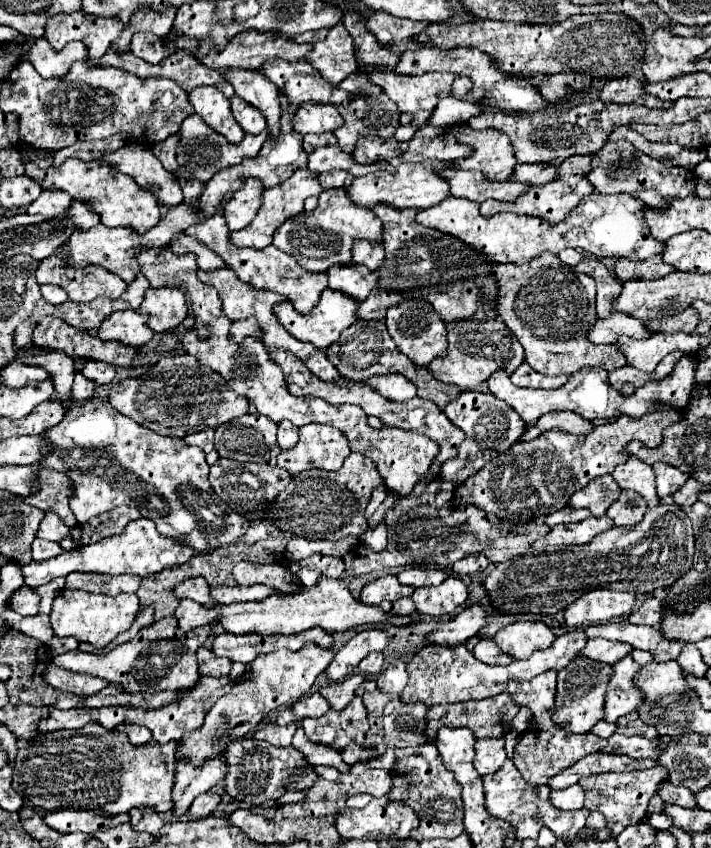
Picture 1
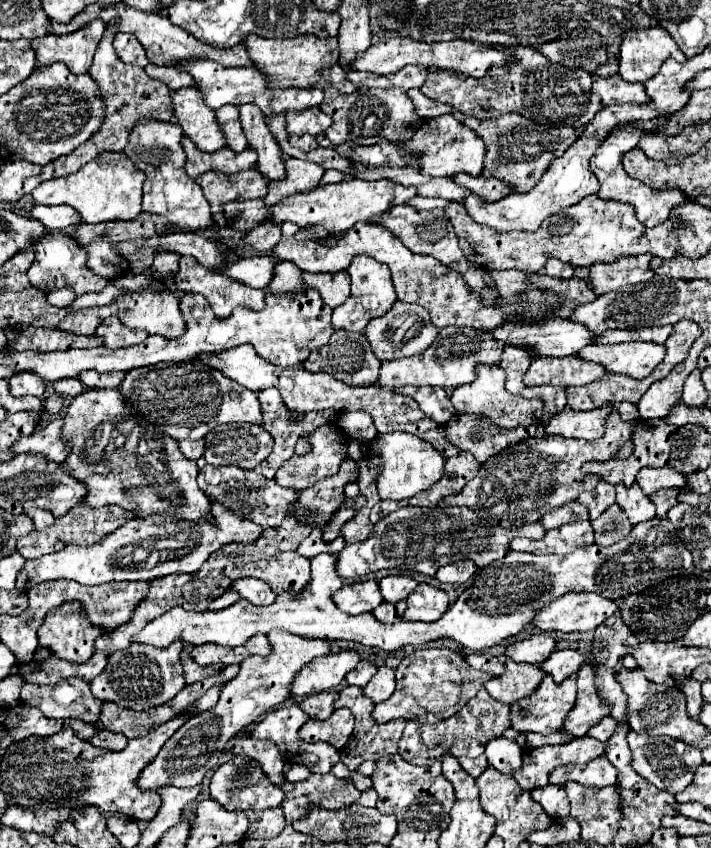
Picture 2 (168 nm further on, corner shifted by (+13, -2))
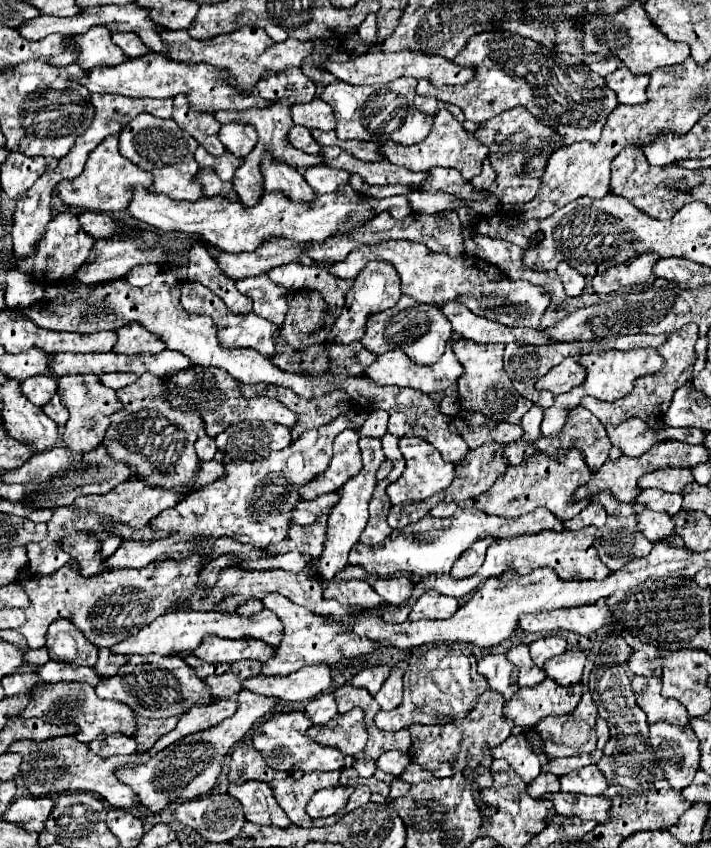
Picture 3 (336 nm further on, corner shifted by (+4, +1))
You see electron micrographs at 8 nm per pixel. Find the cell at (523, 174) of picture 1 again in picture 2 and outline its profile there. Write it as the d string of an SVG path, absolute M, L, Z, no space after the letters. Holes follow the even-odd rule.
M456 174L454 182L460 182L460 186L472 190L474 194L478 194L484 200L502 200L508 194L514 192L512 186L508 186L508 182L500 180L500 178L480 178L480 176L470 176L470 174Z

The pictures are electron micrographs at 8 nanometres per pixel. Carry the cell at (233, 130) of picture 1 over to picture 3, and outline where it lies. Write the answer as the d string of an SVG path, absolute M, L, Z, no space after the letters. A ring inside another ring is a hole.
M183 95L173 99L173 119L183 131L187 131L191 137L195 137L197 143L203 145L207 153L211 153L211 155L225 153L225 147L217 137L221 125L211 117L211 113L189 111L187 99Z

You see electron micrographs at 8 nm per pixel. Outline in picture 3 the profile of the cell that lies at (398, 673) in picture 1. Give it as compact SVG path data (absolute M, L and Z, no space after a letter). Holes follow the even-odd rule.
M391 669L387 681L375 695L375 701L381 705L383 711L391 711L401 705L403 701L403 671L401 669Z

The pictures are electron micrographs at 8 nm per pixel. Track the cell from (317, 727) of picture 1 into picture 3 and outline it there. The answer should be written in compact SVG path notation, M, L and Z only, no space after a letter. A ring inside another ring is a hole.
M355 707L345 715L335 715L325 727L311 727L307 737L319 745L337 747L343 755L355 757L367 743L363 711Z

